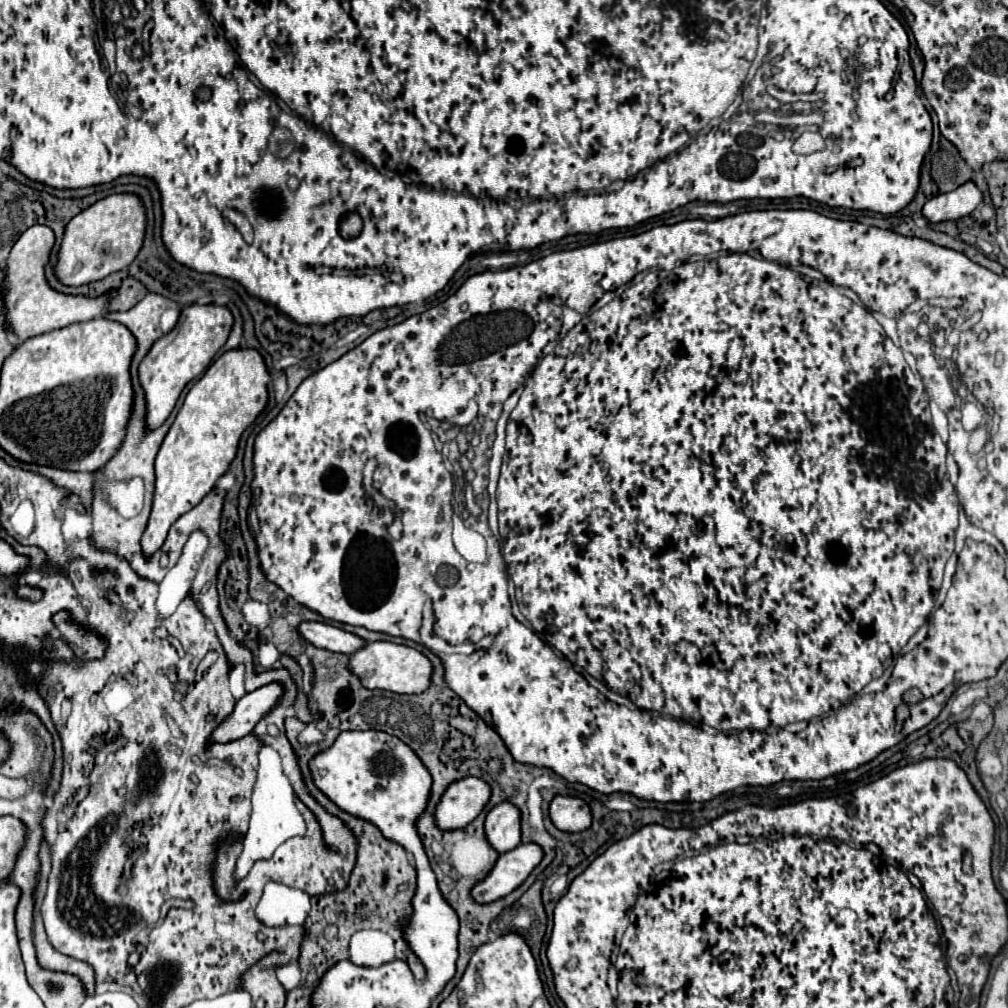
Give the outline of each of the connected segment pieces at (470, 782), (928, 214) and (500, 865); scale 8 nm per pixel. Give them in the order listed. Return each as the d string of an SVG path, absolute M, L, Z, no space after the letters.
M464 777L462 781L454 781L454 785L450 785L444 791L440 803L436 805L434 811L436 827L442 831L466 827L480 815L488 799L490 787L482 779Z
M968 181L952 192L932 197L922 207L922 215L930 223L956 221L956 219L970 215L982 201L982 191L978 189L974 182Z
M520 843L516 849L502 853L490 873L470 889L472 899L480 905L486 905L506 897L518 885L522 885L522 881L526 881L530 871L540 861L542 849L534 843Z

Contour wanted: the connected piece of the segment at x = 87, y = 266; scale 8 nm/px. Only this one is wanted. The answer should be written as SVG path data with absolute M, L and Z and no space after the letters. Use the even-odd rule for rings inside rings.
M120 193L96 201L92 207L78 213L66 225L64 239L58 251L58 261L54 267L58 281L68 287L80 287L86 283L100 281L110 273L126 269L142 247L144 227L146 215L136 195Z

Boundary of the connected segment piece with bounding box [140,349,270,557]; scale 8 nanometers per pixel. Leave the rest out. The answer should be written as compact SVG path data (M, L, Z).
M232 349L232 351L226 351L220 359L216 359L208 367L208 371L202 375L202 379L192 385L192 389L188 391L188 395L184 399L184 405L178 411L168 435L164 437L164 443L158 451L158 457L156 457L154 503L152 503L152 513L150 513L150 519L148 519L148 527L146 527L146 531L142 535L142 541L140 541L144 557L152 557L156 551L160 551L172 523L178 517L182 517L184 513L188 513L192 507L196 507L214 489L216 481L228 471L228 467L230 467L230 463L236 455L240 435L266 407L266 401L268 401L266 385L268 385L268 381L270 381L270 373L266 371L264 359L260 357L258 351L254 351L254 349Z

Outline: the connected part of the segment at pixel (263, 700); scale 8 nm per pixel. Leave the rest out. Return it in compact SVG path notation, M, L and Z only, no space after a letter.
M264 685L254 693L246 693L236 701L234 711L214 729L210 743L230 743L252 733L254 725L274 707L274 701L282 695L280 685Z

